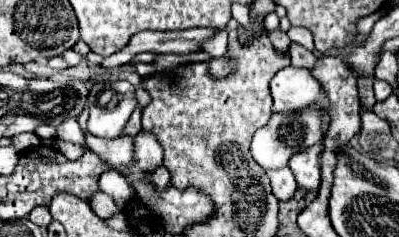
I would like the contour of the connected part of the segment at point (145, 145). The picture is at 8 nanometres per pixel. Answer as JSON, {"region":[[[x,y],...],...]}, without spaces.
{"region":[[[138,133],[134,137],[134,165],[122,169],[126,177],[142,177],[144,181],[150,181],[146,177],[146,169],[154,169],[154,165],[162,165],[162,147],[150,133]]]}

